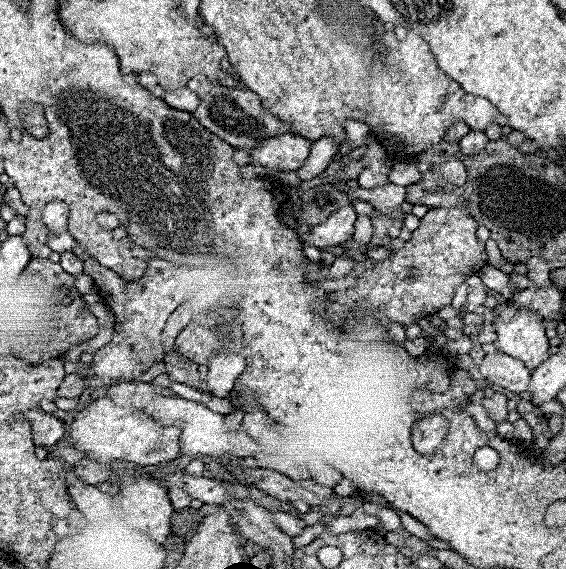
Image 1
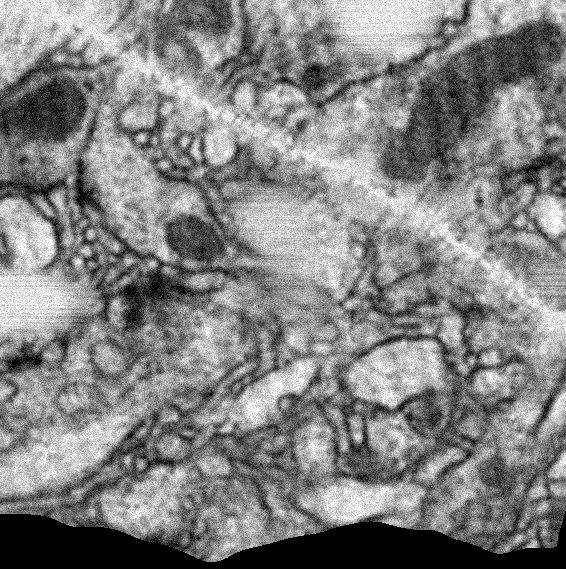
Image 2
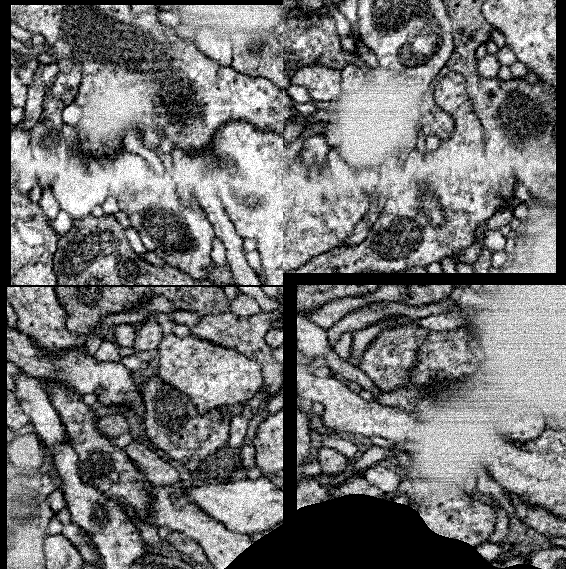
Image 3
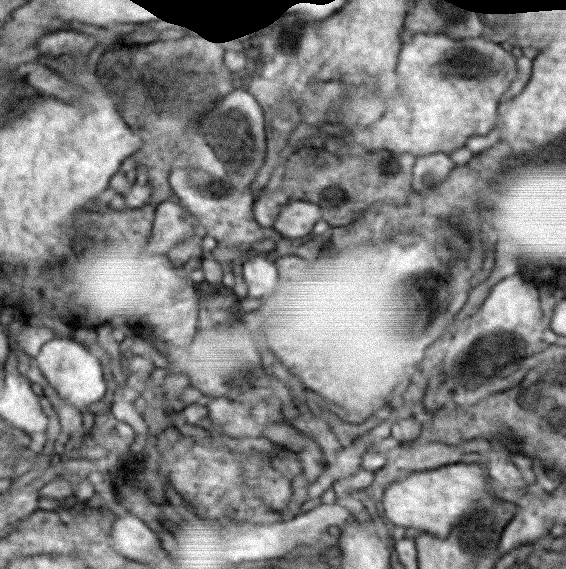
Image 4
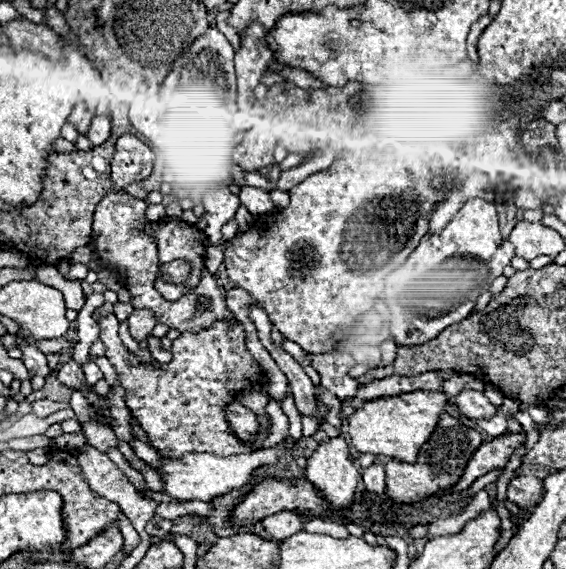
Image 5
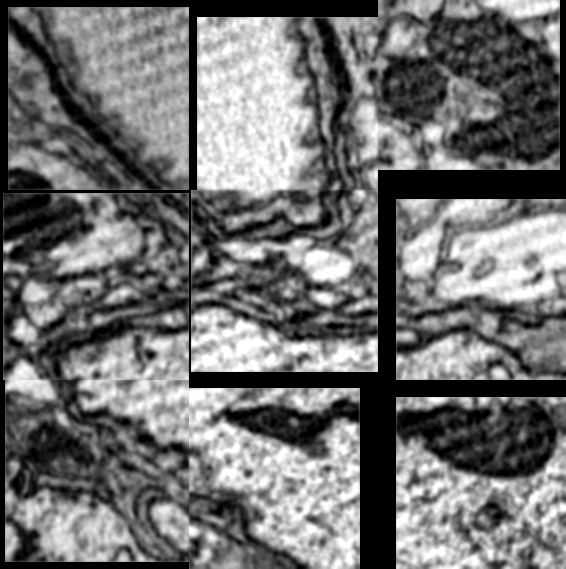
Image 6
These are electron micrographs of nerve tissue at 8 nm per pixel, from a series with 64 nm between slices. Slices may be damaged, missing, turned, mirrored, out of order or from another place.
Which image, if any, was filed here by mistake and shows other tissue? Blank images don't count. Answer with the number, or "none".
6

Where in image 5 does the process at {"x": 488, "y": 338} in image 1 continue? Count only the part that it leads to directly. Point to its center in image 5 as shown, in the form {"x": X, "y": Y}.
{"x": 70, "y": 375}

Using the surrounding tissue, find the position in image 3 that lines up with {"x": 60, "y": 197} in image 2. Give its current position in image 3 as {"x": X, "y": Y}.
{"x": 533, "y": 208}

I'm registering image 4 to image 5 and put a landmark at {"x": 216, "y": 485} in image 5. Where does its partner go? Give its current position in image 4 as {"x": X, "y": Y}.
{"x": 248, "y": 551}

